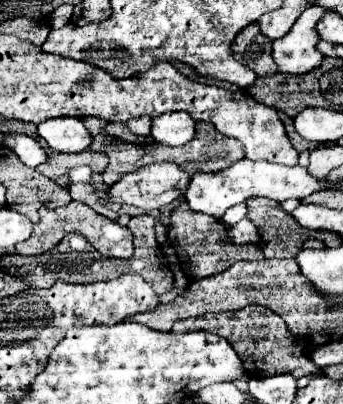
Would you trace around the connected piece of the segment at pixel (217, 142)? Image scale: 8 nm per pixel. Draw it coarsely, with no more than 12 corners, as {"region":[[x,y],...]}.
{"region":[[198,122],[186,146],[154,144],[154,162],[190,176],[220,172],[244,158],[240,140]]}

